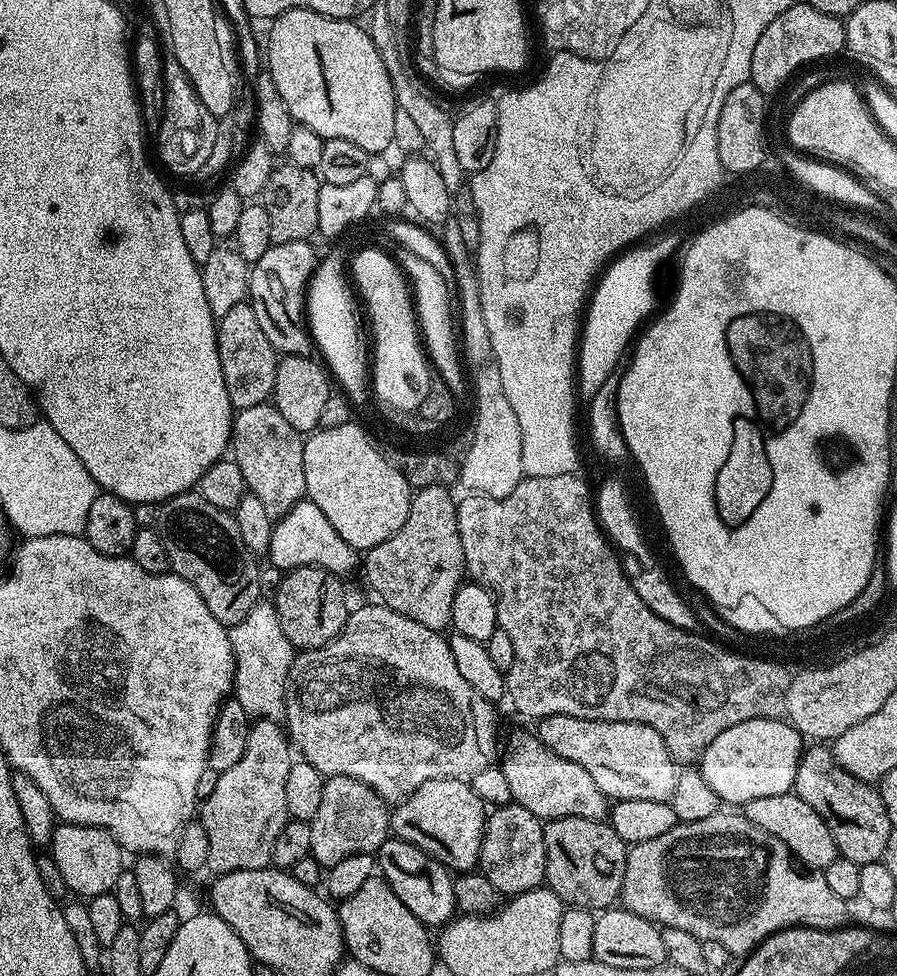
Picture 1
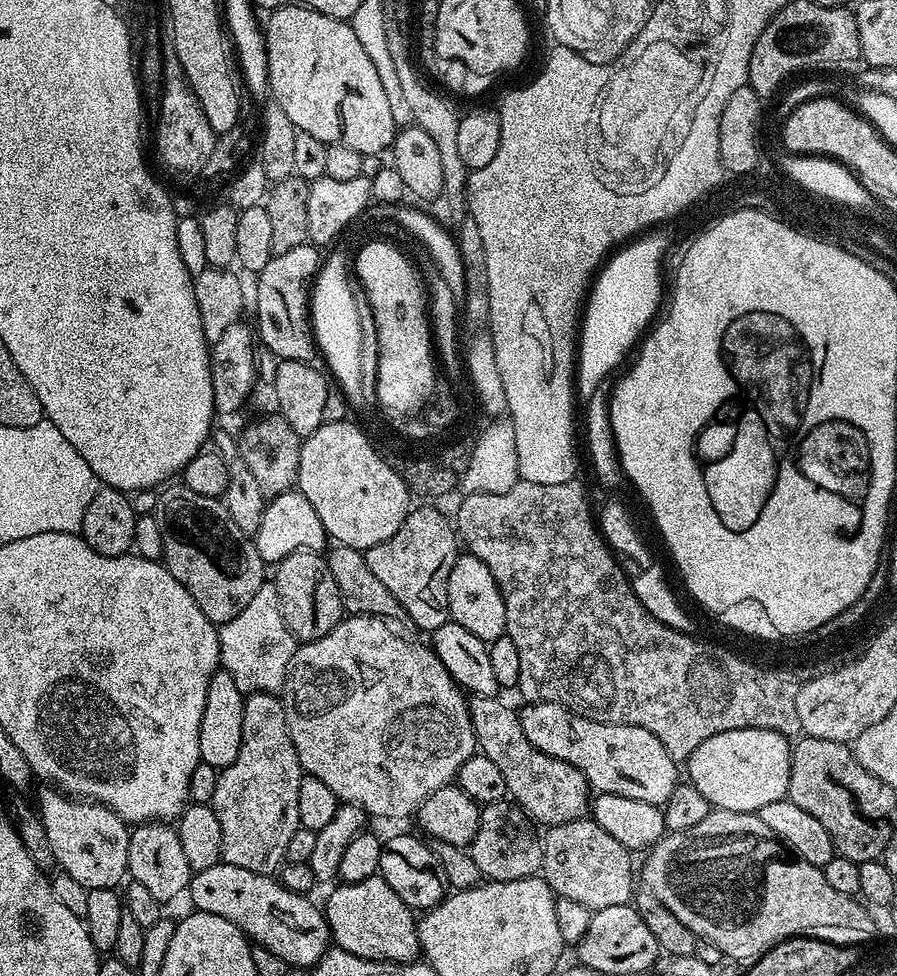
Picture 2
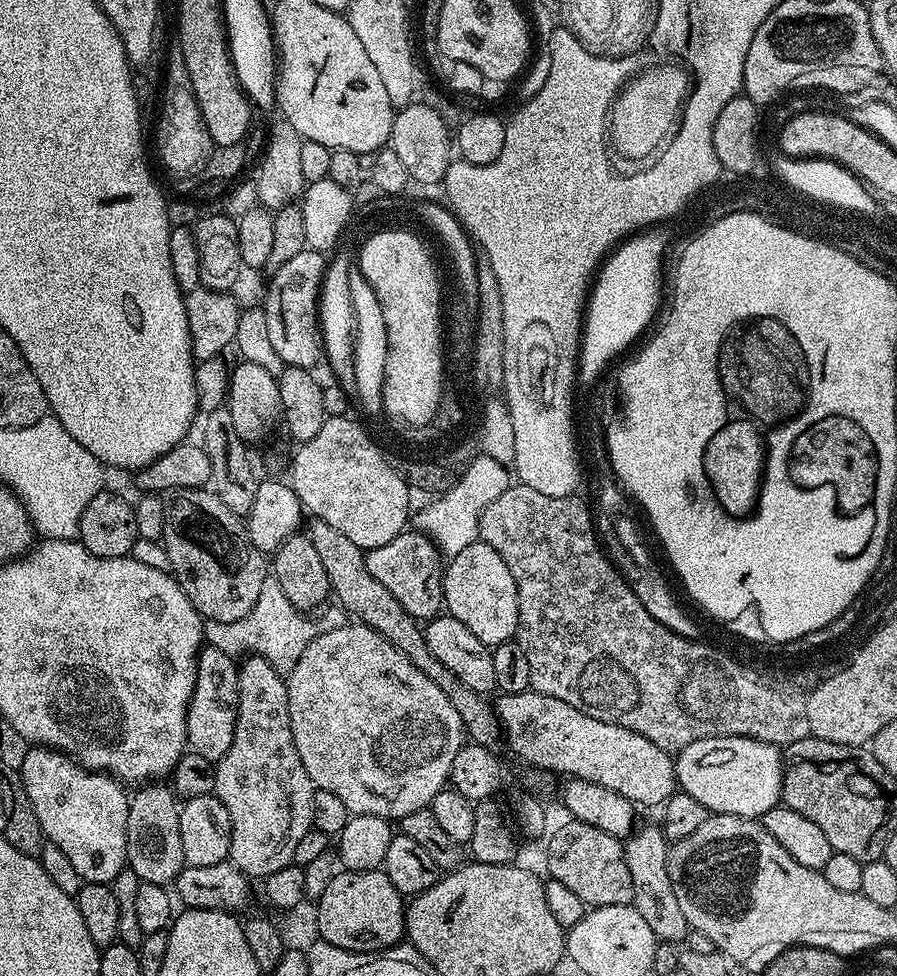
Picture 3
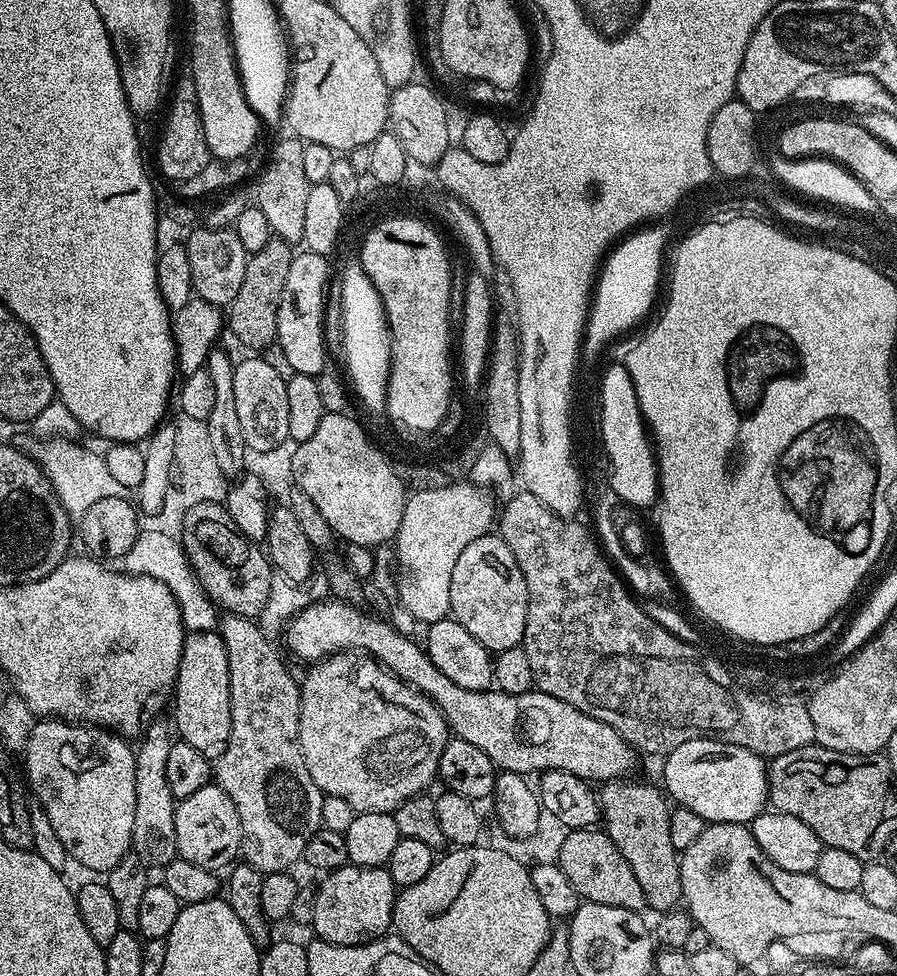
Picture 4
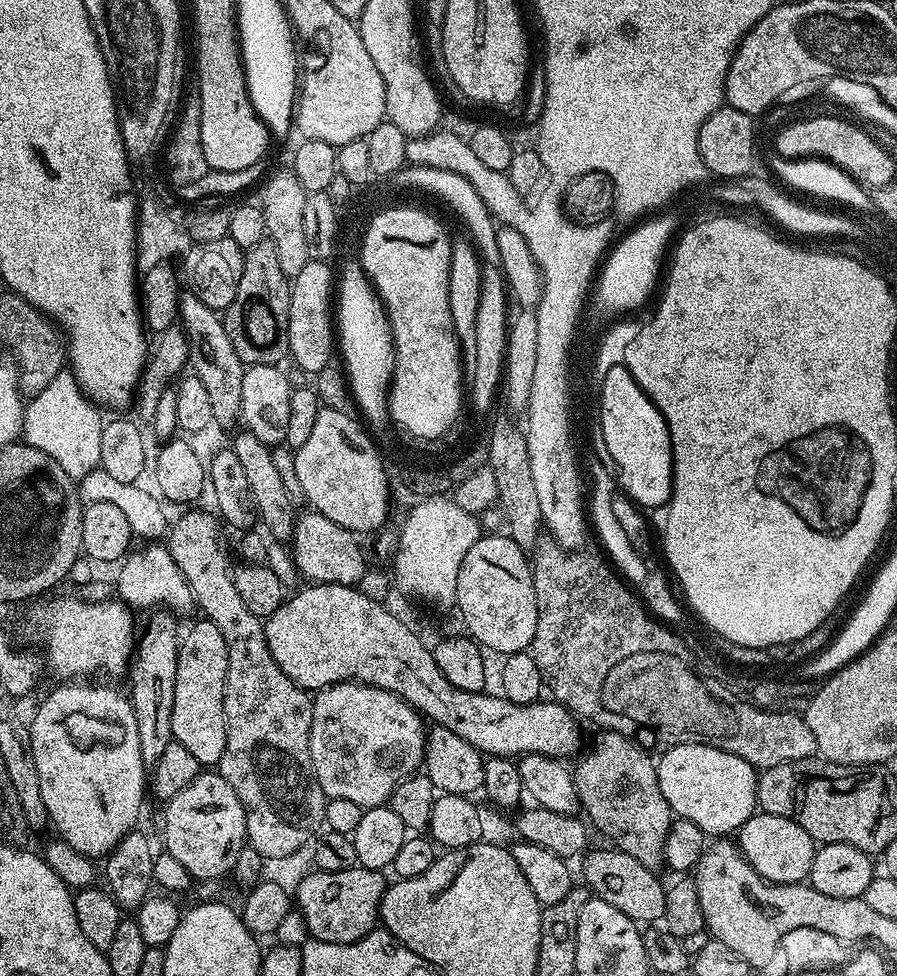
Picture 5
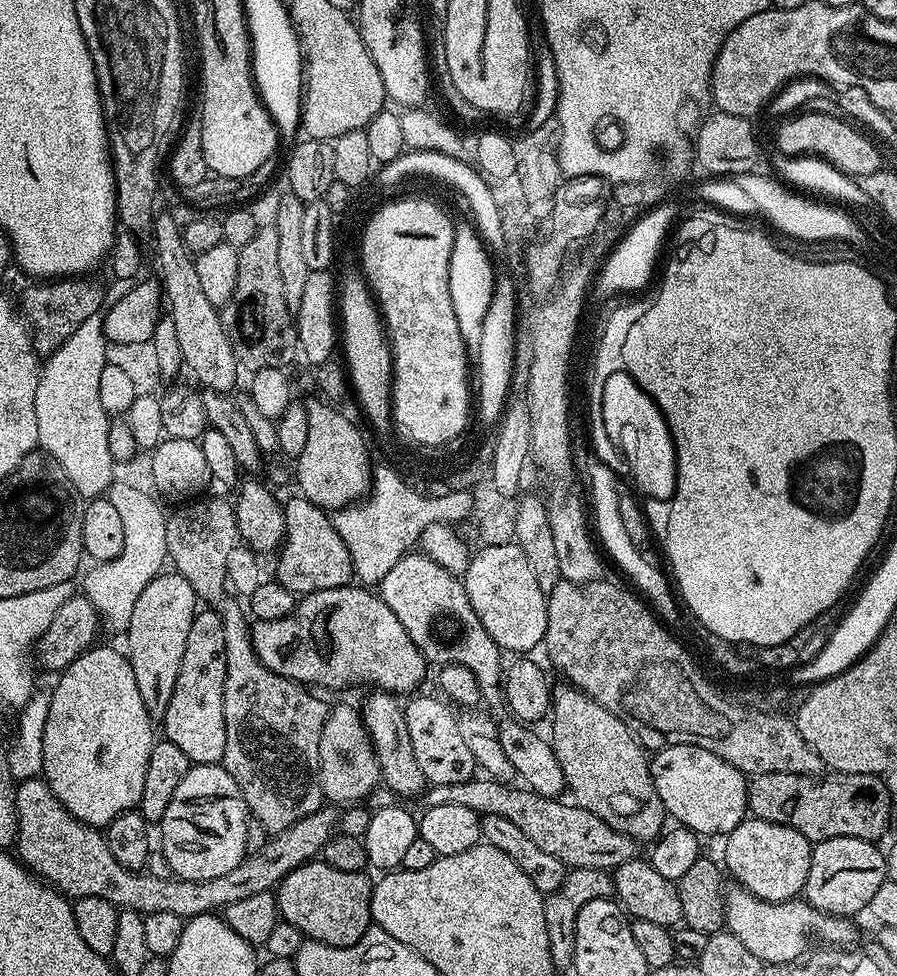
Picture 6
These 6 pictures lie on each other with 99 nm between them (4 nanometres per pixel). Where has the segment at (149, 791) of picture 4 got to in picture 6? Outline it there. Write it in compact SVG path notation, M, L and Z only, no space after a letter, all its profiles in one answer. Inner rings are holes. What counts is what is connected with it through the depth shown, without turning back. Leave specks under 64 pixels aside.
M175 570L155 576L146 590L138 594L138 602L134 602L134 614L130 614L126 633L126 655L134 670L134 679L138 681L142 706L146 706L146 714L154 722L163 721L166 706L170 706L174 682L178 682L178 670L182 666L182 653L186 650L186 637L190 634L190 622L194 622L197 611L196 591Z

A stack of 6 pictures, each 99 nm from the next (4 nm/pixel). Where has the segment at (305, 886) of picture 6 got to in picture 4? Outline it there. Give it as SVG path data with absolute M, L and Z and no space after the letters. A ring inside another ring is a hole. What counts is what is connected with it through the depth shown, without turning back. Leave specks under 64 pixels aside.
M347 863L321 880L324 881L316 888L314 918L310 925L319 939L338 946L358 946L389 935L398 889L387 867L360 868Z

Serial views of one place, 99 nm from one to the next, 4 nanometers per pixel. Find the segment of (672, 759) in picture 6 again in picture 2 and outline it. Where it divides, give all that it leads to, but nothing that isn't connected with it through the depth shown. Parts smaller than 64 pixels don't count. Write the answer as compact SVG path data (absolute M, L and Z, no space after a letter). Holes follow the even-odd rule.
M726 730L726 734L714 734L714 738L706 738L694 754L686 762L688 768L687 779L712 803L713 809L734 810L735 812L759 813L762 806L770 802L785 799L788 794L790 782L790 758L792 757L792 744L789 737L774 730Z

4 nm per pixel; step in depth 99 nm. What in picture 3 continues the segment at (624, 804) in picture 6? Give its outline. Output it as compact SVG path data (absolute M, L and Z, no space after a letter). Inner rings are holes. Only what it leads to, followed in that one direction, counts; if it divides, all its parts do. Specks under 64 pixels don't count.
M641 823L632 835L623 841L626 866L630 866L630 882L632 883L630 903L638 910L638 914L642 914L646 926L654 930L657 941L679 945L686 939L690 929L686 922L686 914L682 914L682 906L678 906L674 886L670 886L668 873L670 841L665 838L664 831L655 823L643 824Z

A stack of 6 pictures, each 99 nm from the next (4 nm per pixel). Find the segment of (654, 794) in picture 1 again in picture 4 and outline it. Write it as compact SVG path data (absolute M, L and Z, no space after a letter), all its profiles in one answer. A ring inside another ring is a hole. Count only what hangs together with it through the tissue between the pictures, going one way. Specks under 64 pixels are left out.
M335 598L313 602L298 613L286 627L288 648L300 660L315 662L341 650L355 650L374 657L388 671L420 691L430 696L436 709L448 723L448 731L457 740L478 746L490 762L494 762L501 772L522 772L543 774L550 770L562 770L589 782L607 782L629 775L636 764L638 753L627 744L606 722L590 718L582 710L570 706L562 698L533 690L522 694L506 694L499 690L471 692L454 686L419 643L408 636L396 632L392 624L367 616L355 603Z

